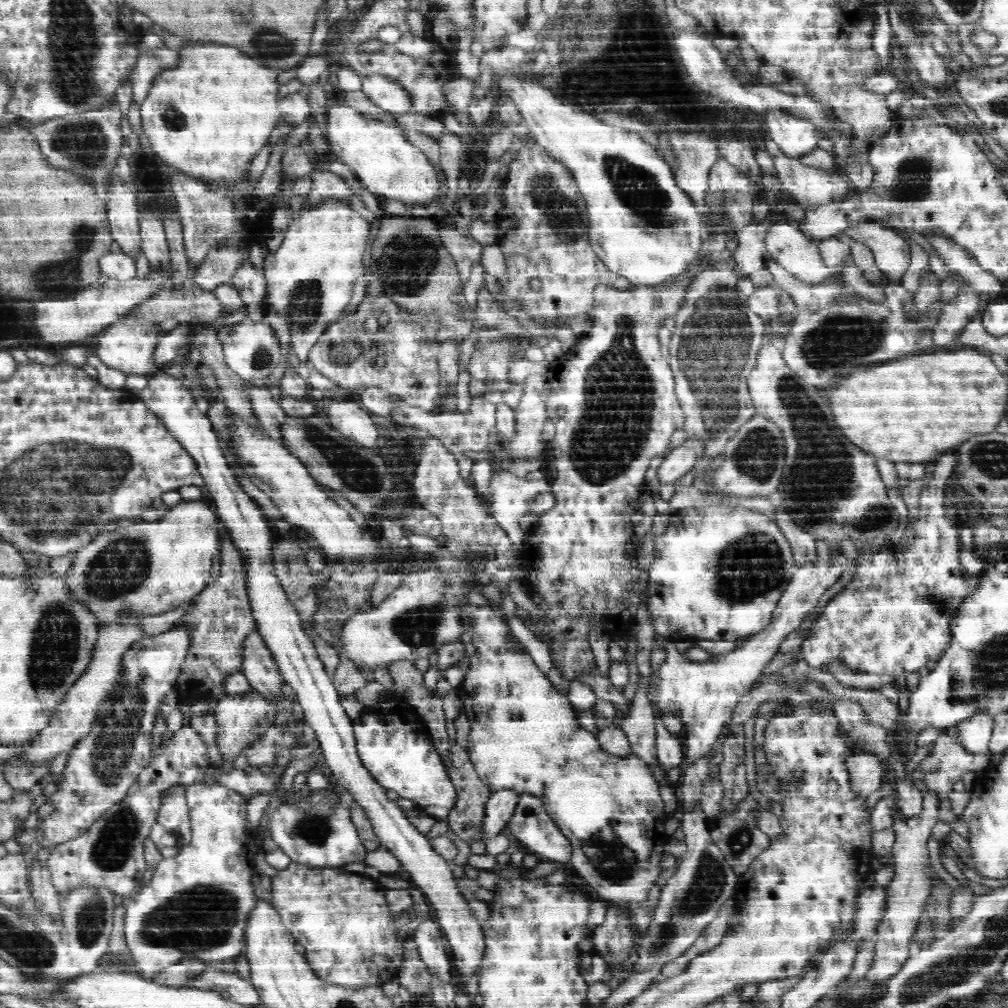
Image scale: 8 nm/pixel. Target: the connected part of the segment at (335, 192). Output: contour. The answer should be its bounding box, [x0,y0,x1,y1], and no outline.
[295,170,355,210]

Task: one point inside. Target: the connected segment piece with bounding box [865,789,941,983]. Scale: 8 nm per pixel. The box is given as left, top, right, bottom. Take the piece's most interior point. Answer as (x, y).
(907, 892)

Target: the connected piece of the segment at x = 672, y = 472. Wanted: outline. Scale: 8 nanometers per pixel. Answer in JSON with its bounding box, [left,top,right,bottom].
[657,438,706,486]

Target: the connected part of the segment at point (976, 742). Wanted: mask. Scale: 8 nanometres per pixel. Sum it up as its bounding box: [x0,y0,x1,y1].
[956,714,995,753]

